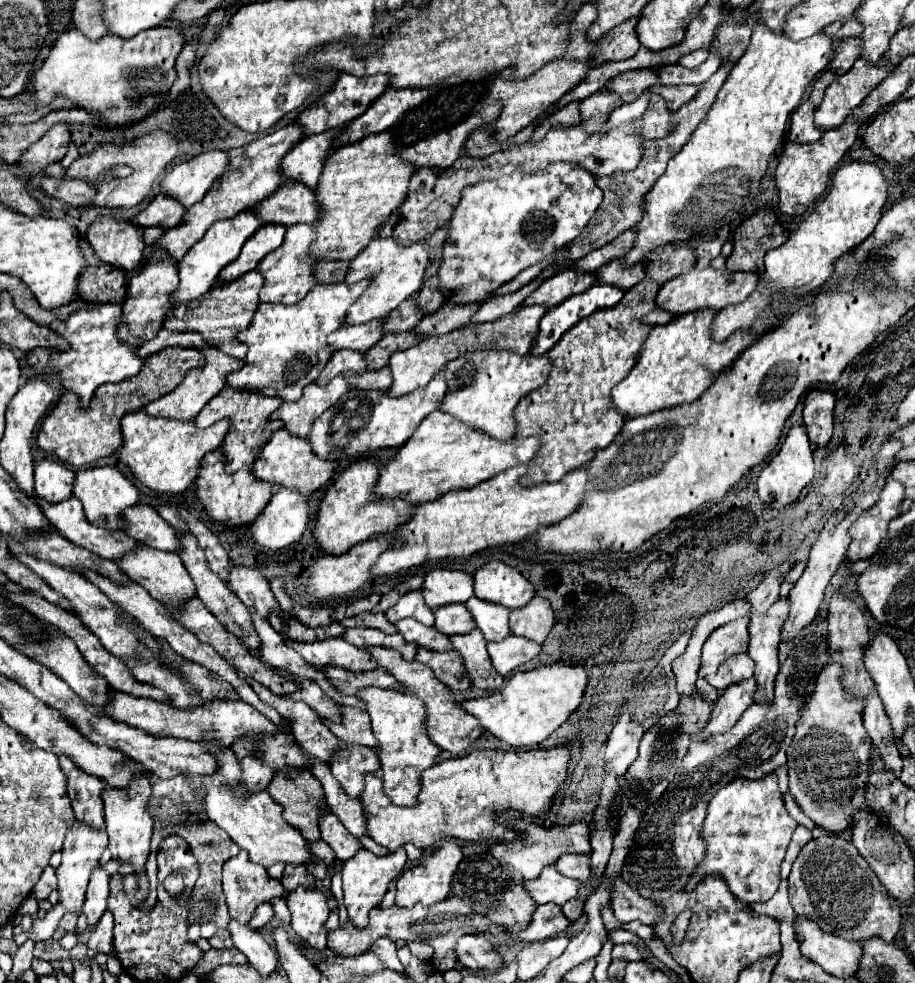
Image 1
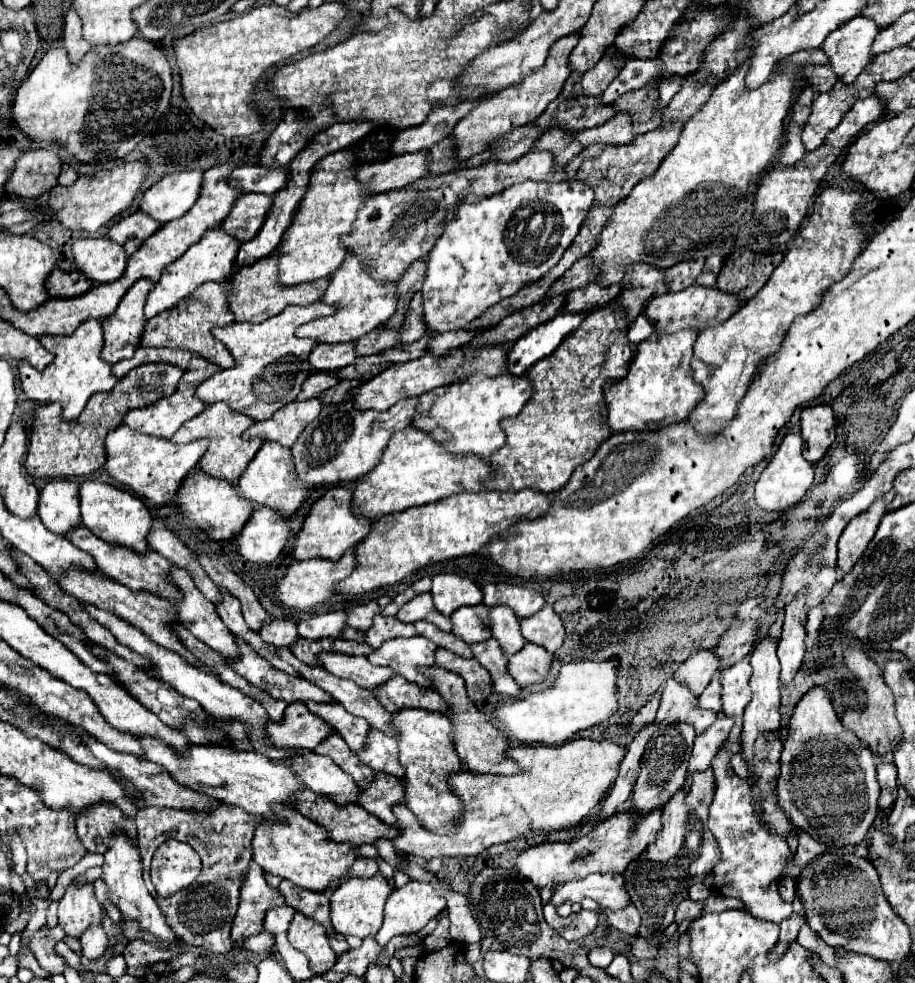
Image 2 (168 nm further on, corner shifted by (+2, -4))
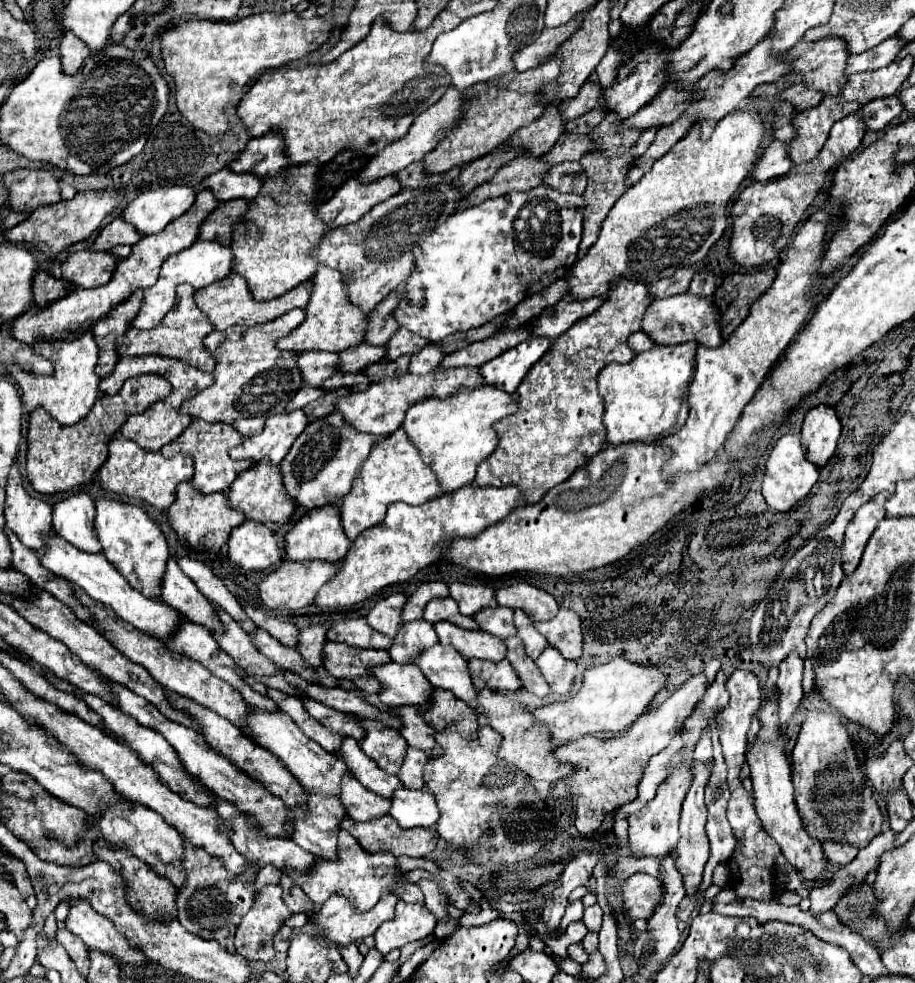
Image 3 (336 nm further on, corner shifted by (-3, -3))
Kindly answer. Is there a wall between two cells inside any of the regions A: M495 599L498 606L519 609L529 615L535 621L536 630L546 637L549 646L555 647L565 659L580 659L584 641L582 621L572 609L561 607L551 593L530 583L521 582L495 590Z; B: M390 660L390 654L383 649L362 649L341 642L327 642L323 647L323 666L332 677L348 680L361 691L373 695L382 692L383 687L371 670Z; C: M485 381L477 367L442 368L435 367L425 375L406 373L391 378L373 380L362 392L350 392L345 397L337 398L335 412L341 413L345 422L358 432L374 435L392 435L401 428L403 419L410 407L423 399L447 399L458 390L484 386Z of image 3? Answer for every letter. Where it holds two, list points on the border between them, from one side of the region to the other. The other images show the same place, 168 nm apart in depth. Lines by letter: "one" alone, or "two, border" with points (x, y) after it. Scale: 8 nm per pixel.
A: two, border (561, 608), (548, 620), (535, 622)
B: one
C: one

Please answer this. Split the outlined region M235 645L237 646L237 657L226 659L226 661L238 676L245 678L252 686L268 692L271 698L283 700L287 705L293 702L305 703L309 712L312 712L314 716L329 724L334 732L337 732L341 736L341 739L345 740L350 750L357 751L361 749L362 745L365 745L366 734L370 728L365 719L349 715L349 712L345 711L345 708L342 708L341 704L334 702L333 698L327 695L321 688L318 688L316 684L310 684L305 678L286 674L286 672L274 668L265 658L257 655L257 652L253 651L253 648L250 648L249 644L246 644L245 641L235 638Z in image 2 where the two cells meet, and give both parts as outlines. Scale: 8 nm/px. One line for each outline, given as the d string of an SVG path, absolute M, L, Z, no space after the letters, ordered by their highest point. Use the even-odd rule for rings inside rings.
M235 638L235 645L237 646L237 657L226 659L229 667L232 668L238 676L242 676L247 682L250 682L252 686L268 692L271 698L283 700L287 705L293 702L304 703L311 701L314 703L325 703L333 701L333 698L327 695L321 688L318 688L316 684L310 684L305 678L286 674L286 672L274 668L270 662L265 660L265 658L257 655L257 652L253 651L253 648L250 648L249 644L246 644L245 641Z
M310 701L304 703L309 712L324 720L333 728L334 732L341 736L341 739L345 740L350 750L357 751L361 749L362 745L365 745L366 734L370 728L365 719L349 715L349 712L345 711L341 704L334 701L325 703Z

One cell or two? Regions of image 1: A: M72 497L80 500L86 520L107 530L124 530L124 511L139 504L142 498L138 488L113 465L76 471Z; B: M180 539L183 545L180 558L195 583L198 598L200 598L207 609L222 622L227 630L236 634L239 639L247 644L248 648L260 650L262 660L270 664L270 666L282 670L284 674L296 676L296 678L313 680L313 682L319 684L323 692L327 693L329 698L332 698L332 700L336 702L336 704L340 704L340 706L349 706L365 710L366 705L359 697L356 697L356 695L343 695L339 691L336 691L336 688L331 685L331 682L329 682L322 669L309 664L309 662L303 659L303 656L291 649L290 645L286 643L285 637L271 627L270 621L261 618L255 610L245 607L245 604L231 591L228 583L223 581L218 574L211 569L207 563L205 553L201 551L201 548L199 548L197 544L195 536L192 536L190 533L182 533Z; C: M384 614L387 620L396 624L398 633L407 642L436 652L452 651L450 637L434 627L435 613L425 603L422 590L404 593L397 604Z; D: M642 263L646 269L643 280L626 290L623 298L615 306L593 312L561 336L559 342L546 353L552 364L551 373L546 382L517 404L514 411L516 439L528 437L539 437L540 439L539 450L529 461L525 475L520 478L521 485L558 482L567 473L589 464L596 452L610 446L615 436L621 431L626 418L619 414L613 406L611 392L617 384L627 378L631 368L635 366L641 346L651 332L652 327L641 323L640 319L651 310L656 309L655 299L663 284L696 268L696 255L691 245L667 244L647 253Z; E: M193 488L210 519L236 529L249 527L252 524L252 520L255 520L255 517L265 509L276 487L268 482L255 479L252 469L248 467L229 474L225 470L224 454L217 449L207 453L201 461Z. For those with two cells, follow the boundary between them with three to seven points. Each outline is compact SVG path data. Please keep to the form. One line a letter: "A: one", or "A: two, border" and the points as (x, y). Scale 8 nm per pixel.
A: one
B: two, border (250, 609), (252, 624), (261, 643), (260, 649)
C: two, border (395, 623), (404, 617), (412, 617), (425, 625), (433, 627)
D: one
E: one

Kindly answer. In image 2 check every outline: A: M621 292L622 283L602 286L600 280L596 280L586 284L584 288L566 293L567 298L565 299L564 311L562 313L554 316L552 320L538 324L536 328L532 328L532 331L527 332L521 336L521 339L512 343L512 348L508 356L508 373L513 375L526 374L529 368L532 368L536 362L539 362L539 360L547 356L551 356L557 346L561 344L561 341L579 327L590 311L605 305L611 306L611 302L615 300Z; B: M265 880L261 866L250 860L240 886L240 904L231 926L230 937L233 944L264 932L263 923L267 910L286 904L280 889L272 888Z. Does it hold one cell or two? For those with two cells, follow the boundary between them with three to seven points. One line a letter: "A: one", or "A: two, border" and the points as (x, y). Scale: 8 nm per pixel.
A: two, border (590, 310), (576, 312), (563, 312)
B: one

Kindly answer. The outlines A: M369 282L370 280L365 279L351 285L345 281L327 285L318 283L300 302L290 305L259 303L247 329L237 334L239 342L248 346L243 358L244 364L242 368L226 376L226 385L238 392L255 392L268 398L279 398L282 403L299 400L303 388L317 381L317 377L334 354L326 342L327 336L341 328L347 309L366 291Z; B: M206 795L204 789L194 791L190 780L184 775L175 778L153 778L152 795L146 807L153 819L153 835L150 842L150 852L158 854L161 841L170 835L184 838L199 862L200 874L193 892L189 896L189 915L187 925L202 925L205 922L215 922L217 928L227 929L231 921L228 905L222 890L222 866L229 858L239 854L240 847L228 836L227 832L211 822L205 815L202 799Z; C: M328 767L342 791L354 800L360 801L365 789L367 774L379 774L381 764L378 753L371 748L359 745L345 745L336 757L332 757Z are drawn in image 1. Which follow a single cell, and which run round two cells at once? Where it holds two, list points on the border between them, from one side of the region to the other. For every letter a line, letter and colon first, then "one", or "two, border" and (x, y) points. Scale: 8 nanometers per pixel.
A: one
B: one
C: one

